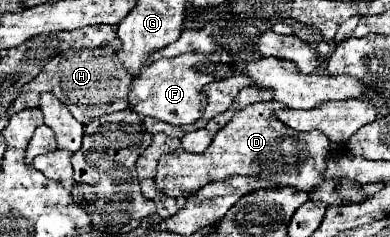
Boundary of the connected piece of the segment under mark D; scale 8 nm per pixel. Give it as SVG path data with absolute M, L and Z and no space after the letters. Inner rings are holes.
M272 99L238 111L226 123L226 127L216 133L214 141L202 155L186 153L182 149L164 155L158 165L158 187L168 197L190 197L208 181L222 181L234 175L250 175L264 177L278 185L290 185L310 195L312 189L324 181L322 175L326 163L308 163L306 147L298 147L304 143L300 133L274 117L274 111L278 109L286 109L286 105Z

